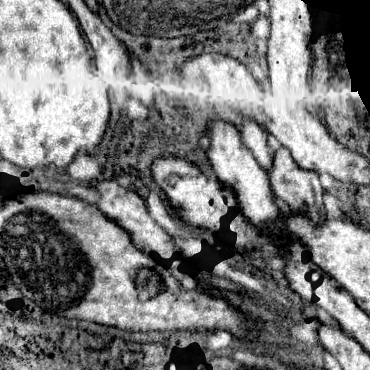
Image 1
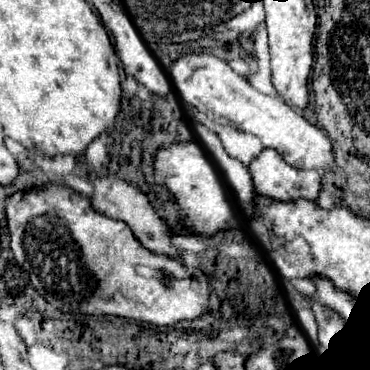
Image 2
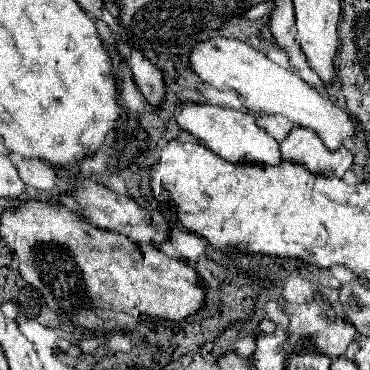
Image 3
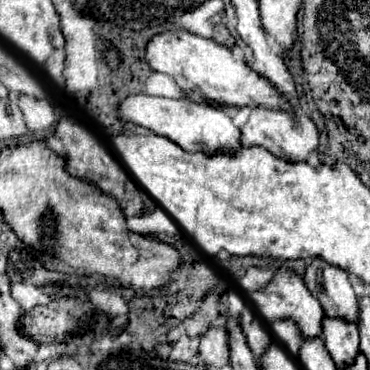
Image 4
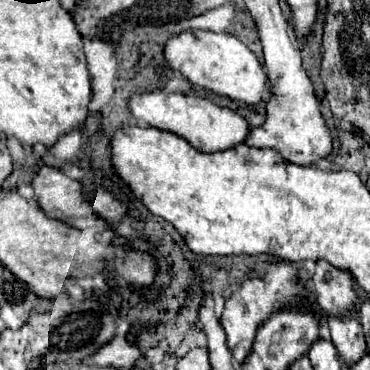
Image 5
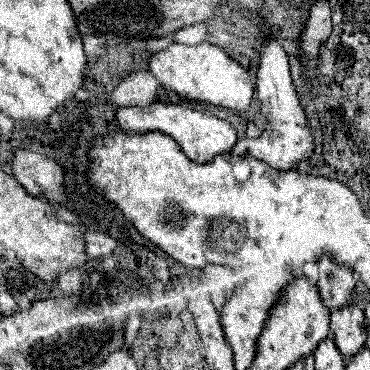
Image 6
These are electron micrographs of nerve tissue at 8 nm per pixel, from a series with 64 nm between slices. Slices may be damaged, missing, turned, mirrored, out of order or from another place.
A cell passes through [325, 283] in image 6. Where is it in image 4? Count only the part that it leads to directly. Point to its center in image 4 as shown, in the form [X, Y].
[330, 285]

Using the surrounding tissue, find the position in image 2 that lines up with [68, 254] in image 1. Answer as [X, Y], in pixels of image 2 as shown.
[85, 255]

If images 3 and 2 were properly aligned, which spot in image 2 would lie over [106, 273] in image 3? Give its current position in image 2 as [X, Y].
[96, 253]

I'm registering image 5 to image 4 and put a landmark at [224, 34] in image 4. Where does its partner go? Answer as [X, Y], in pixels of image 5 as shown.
[252, 36]

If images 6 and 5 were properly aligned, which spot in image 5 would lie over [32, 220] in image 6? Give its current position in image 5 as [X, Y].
[35, 234]

